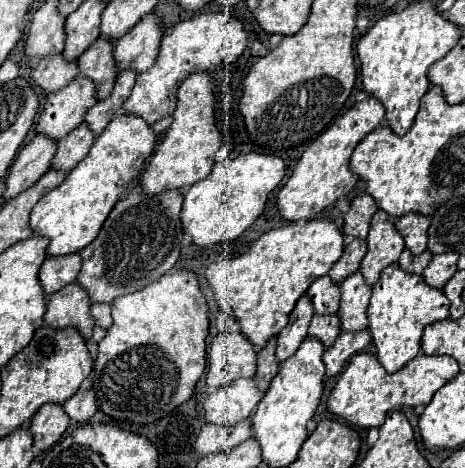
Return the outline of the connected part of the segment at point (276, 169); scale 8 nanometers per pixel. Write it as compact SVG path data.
M250 151L238 155L232 161L216 163L210 177L194 183L182 203L182 225L192 241L200 247L208 247L220 241L238 239L264 211L268 195L278 187L286 175L286 161L276 155Z

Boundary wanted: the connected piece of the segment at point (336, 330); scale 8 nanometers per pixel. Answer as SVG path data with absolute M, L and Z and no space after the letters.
M314 315L308 335L318 337L326 347L330 347L334 343L334 339L340 335L340 317L334 315Z

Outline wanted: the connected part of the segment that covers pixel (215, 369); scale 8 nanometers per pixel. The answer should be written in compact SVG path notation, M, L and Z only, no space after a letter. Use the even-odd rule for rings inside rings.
M240 331L218 333L210 351L210 365L206 385L216 391L238 377L254 377L256 373L256 347Z

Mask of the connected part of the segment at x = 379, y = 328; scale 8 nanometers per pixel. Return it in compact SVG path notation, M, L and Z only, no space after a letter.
M396 263L380 273L380 281L374 285L368 305L368 327L378 347L378 359L388 373L398 371L420 353L424 327L440 319L448 319L448 299L442 289L426 285L420 275L404 273Z

